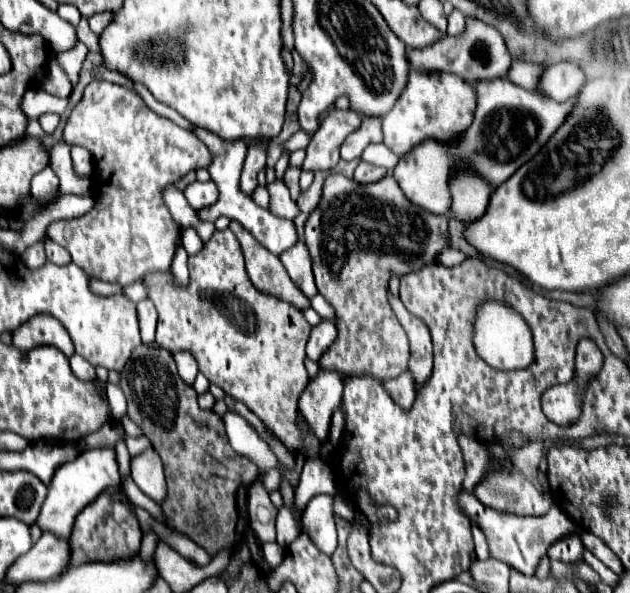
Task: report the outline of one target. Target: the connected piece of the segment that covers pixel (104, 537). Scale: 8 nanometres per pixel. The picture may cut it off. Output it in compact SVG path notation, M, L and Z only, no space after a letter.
M101 494L95 502L85 506L75 518L73 532L69 536L69 566L81 566L87 562L115 562L137 556L141 544L141 528L137 518L129 512L129 508L121 502L119 496Z

